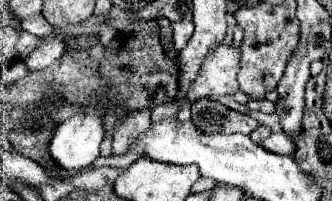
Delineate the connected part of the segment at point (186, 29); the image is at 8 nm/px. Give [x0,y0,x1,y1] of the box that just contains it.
[171,20,193,50]

